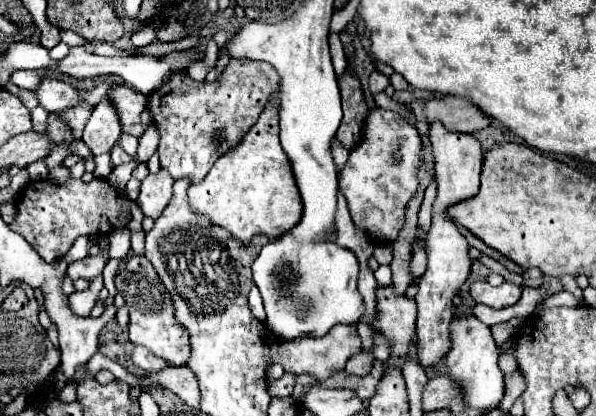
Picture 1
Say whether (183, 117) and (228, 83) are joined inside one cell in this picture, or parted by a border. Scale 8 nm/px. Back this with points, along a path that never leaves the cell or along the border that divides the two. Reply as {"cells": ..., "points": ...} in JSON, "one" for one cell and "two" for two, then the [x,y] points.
{"cells":"one","points":[[194,99],[213,98]]}

